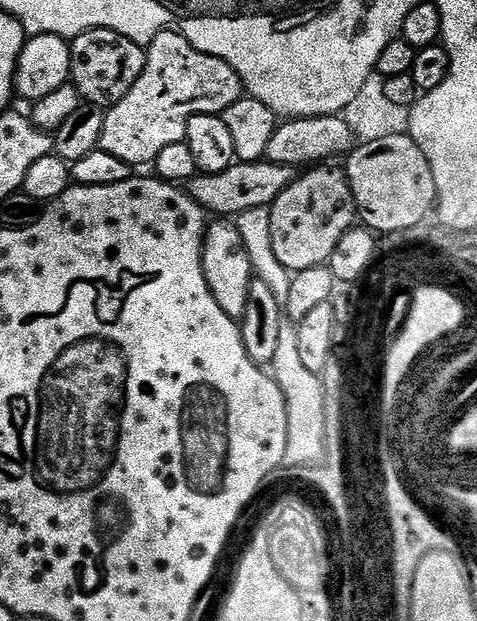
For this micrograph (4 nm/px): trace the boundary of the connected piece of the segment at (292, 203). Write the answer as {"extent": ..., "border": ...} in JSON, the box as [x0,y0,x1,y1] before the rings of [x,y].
{"extent":[270,166,358,274],"border":[[[312,166],[301,171],[282,194],[270,205],[270,238],[274,241],[274,254],[278,254],[278,262],[295,274],[310,270],[311,267],[327,265],[331,261],[334,250],[343,236],[350,231],[358,220],[356,199],[347,175],[332,166]]]}

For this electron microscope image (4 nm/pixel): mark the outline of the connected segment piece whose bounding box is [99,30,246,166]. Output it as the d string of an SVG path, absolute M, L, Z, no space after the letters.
M175 30L159 32L159 34L152 39L152 43L147 45L146 51L148 54L146 66L142 70L138 82L134 82L134 86L130 86L130 94L126 94L126 98L122 98L122 102L118 102L104 113L104 125L102 126L102 138L100 139L99 147L99 151L105 152L106 154L114 154L114 158L122 158L122 162L133 166L139 166L139 164L151 165L158 158L158 154L162 154L162 150L166 150L166 146L174 146L174 142L184 142L186 138L186 126L192 116L197 116L198 114L210 114L211 116L221 115L230 106L234 106L234 102L238 102L242 99L246 92L244 83L240 81L240 76L225 60L222 58L214 58L210 54L198 50L185 36L180 35L180 33Z

